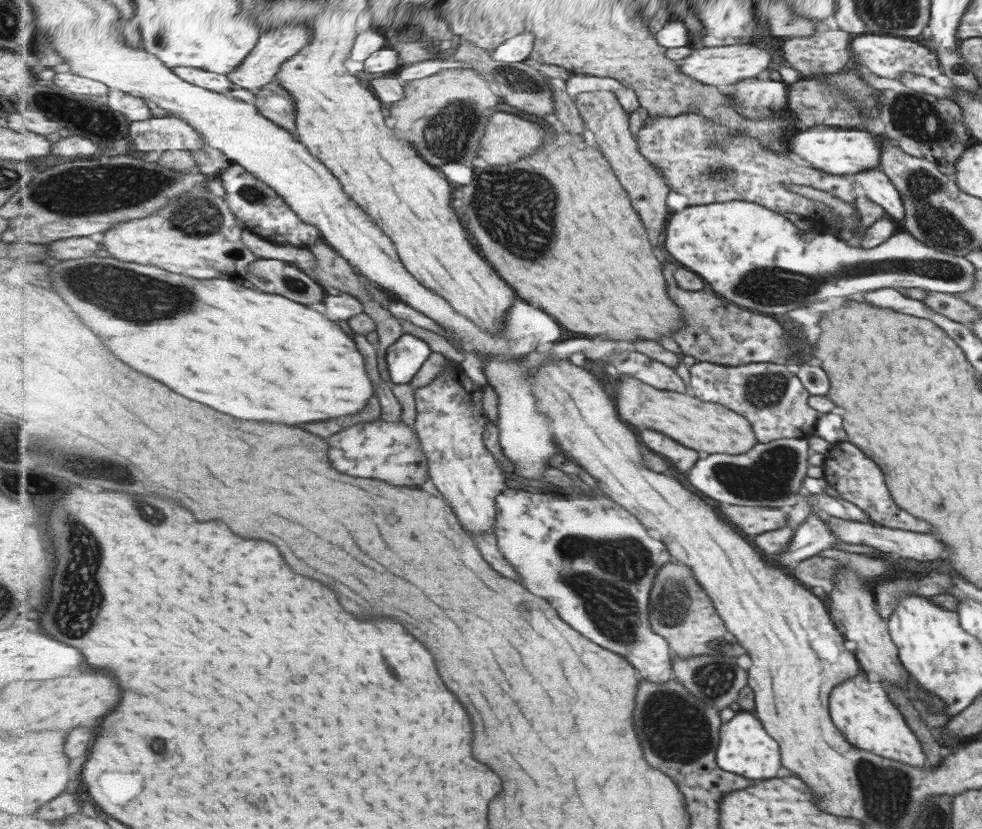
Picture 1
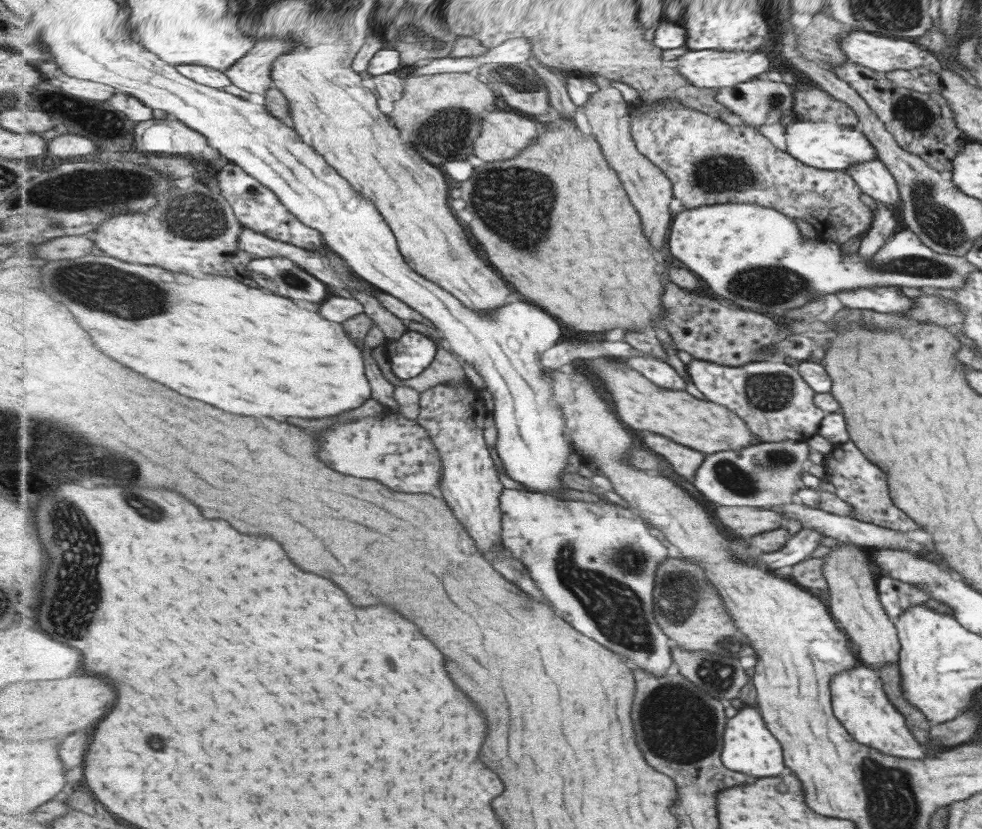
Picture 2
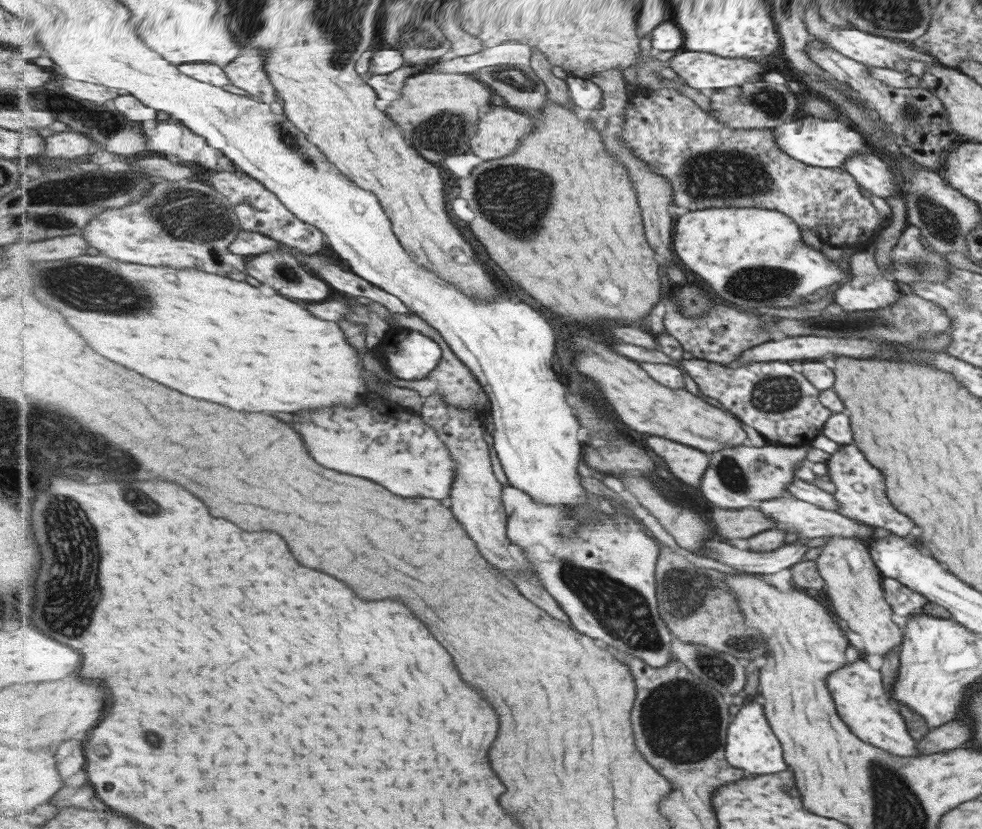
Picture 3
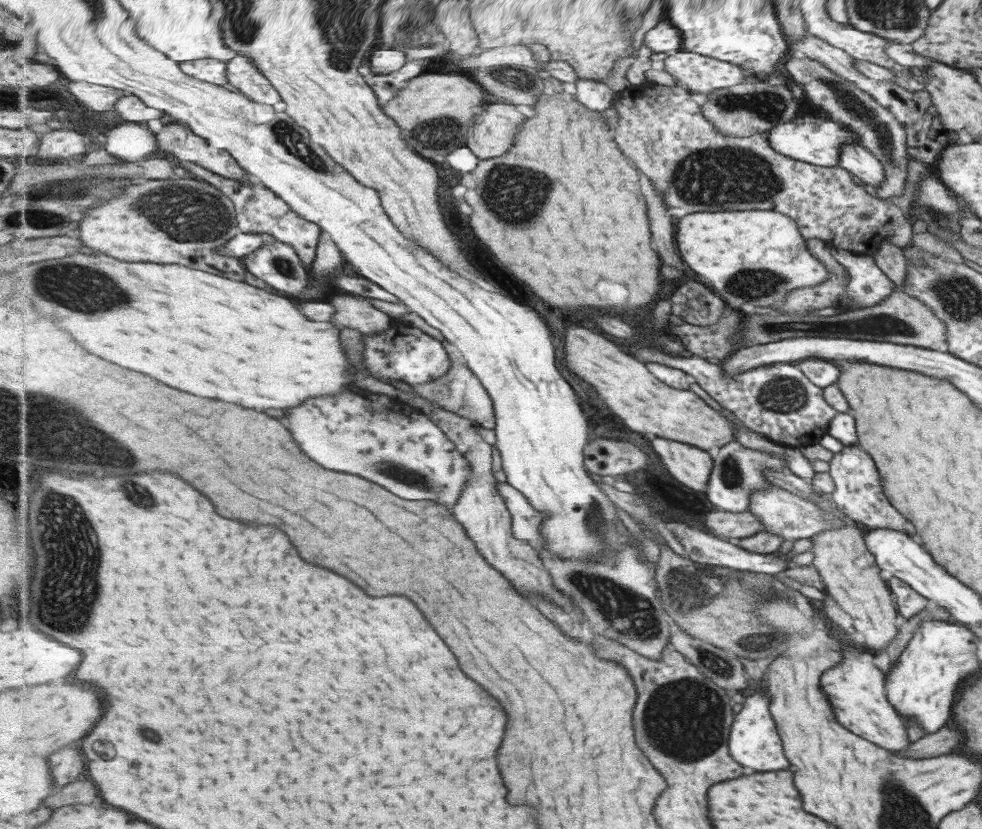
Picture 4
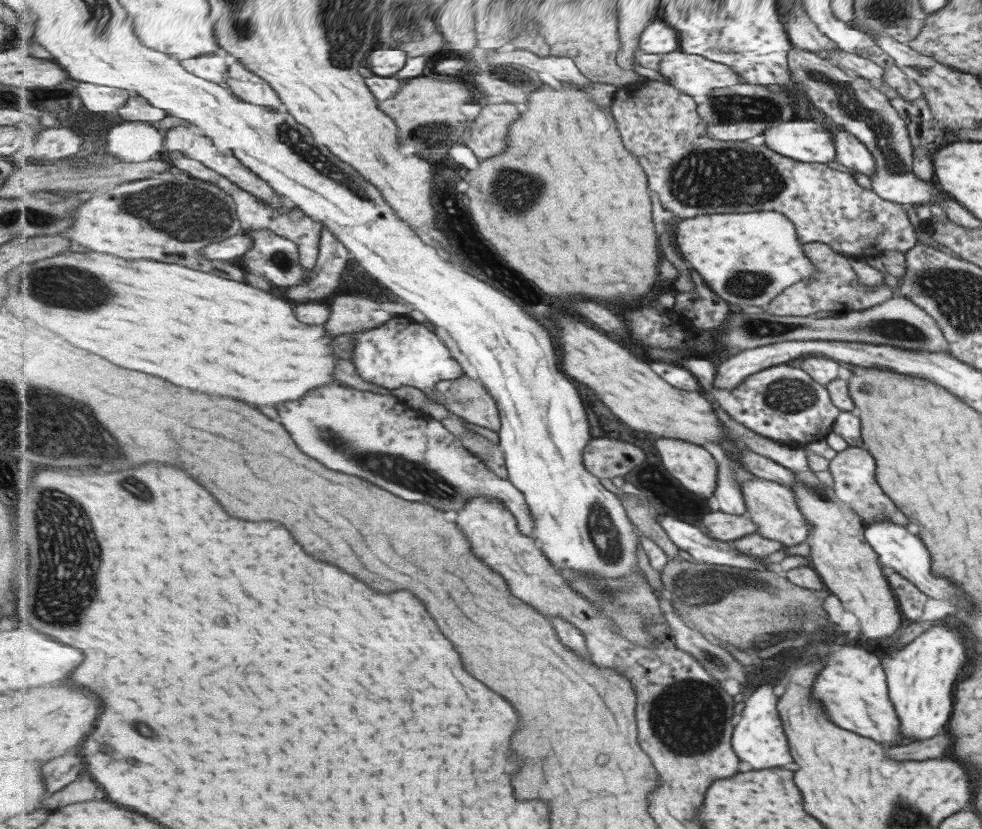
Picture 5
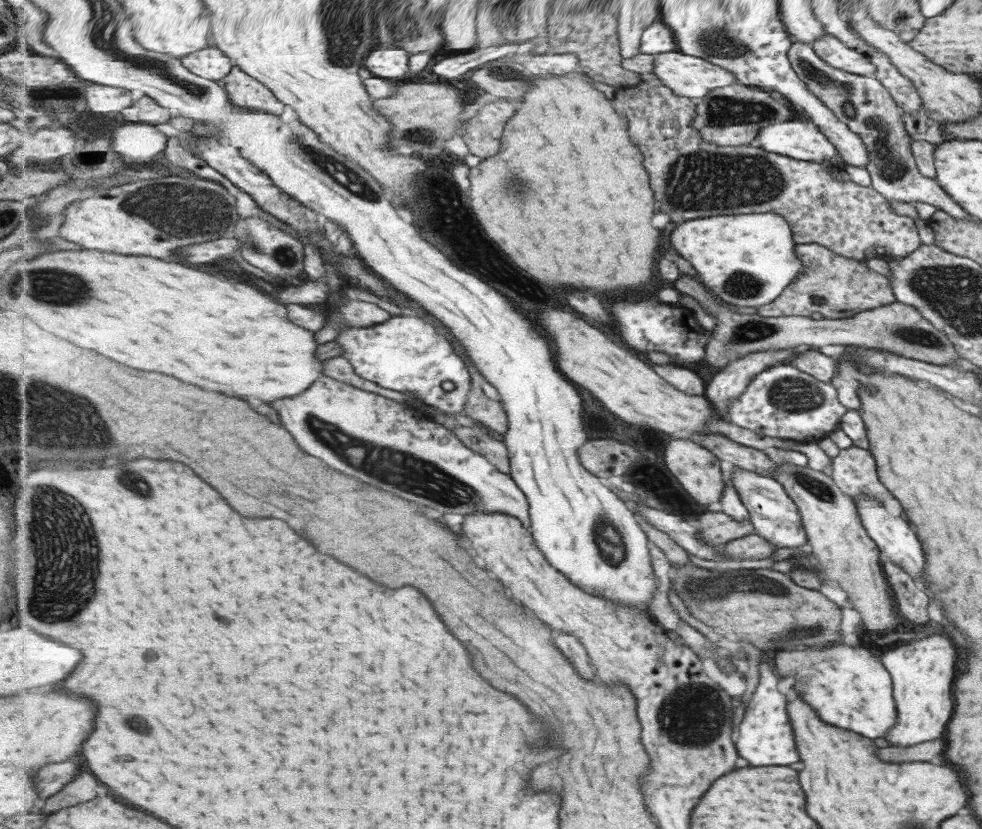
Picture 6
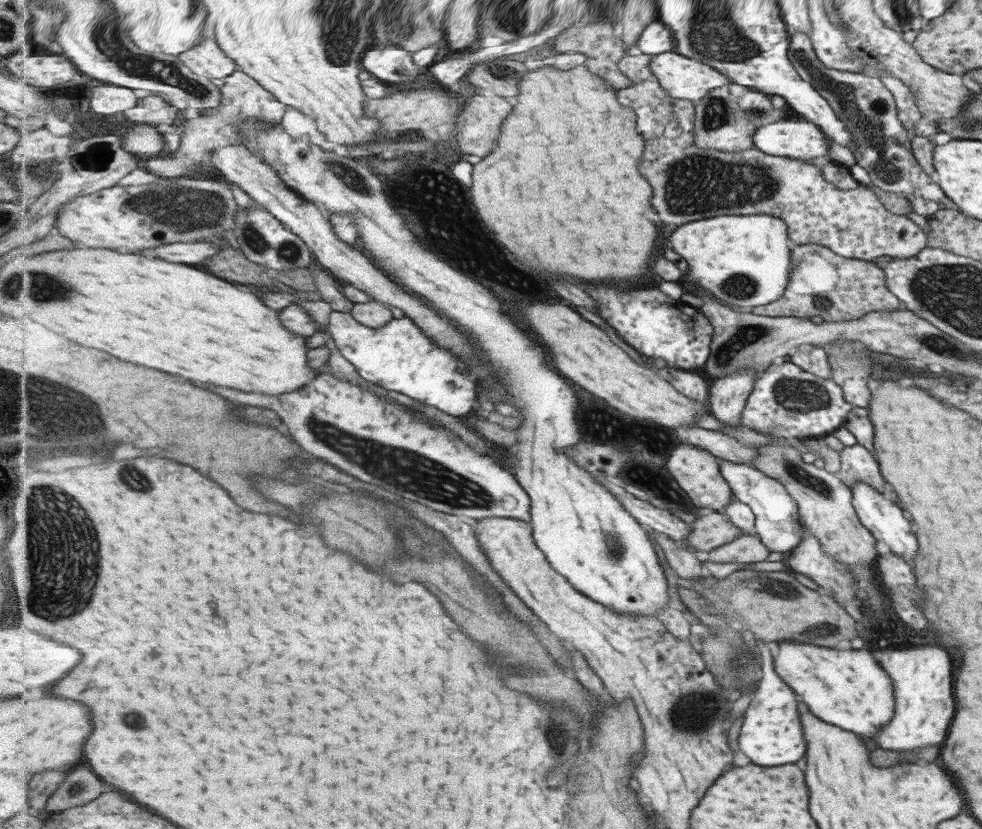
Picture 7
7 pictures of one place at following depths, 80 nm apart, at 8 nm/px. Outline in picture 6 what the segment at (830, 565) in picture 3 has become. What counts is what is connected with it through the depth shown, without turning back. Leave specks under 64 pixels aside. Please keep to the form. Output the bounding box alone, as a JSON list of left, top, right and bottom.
[772,462,897,634]

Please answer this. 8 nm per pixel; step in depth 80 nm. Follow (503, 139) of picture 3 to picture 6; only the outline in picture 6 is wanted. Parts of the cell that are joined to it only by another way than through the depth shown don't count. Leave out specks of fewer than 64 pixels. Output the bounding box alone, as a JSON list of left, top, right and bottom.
[462,100,515,158]

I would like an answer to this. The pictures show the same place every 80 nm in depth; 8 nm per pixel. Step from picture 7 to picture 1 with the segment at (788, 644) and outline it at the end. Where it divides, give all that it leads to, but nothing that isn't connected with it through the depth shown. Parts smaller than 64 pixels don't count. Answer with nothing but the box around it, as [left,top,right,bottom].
[829,671,927,766]

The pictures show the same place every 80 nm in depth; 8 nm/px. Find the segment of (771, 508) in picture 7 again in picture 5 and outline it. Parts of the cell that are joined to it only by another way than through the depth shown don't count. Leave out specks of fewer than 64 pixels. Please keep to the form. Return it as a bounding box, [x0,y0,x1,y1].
[740,477,810,547]

